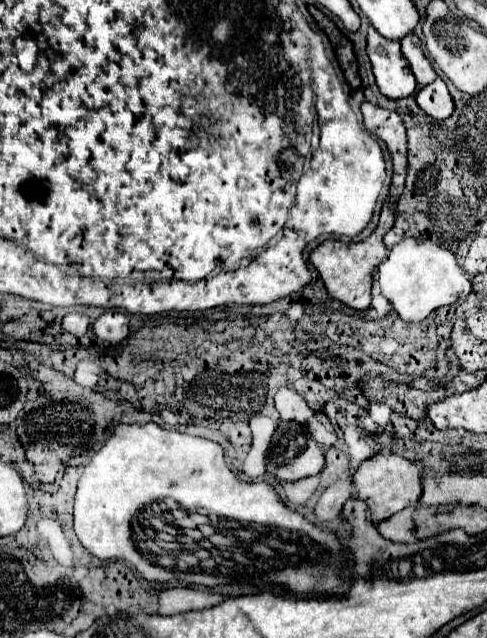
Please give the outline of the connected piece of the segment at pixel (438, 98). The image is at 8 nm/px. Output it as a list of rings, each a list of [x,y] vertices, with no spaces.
[[[436,79],[434,83],[426,85],[416,95],[416,101],[418,101],[420,109],[436,121],[444,121],[446,117],[450,117],[454,113],[452,97],[450,97],[450,93],[446,89],[446,83],[442,79]]]

